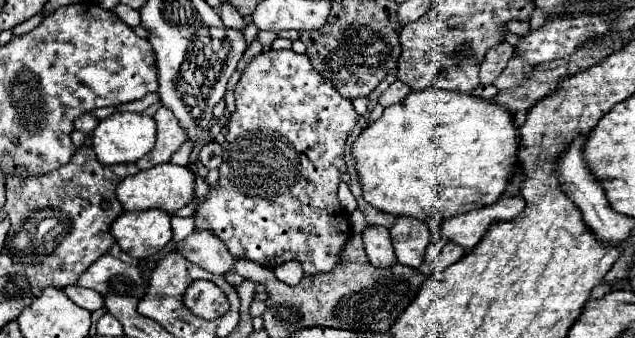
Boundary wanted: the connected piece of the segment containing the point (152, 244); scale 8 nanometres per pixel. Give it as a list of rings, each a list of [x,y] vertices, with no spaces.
[[[159,210],[123,212],[111,224],[111,236],[125,254],[145,260],[155,256],[171,240],[173,230],[169,220],[171,216]]]

